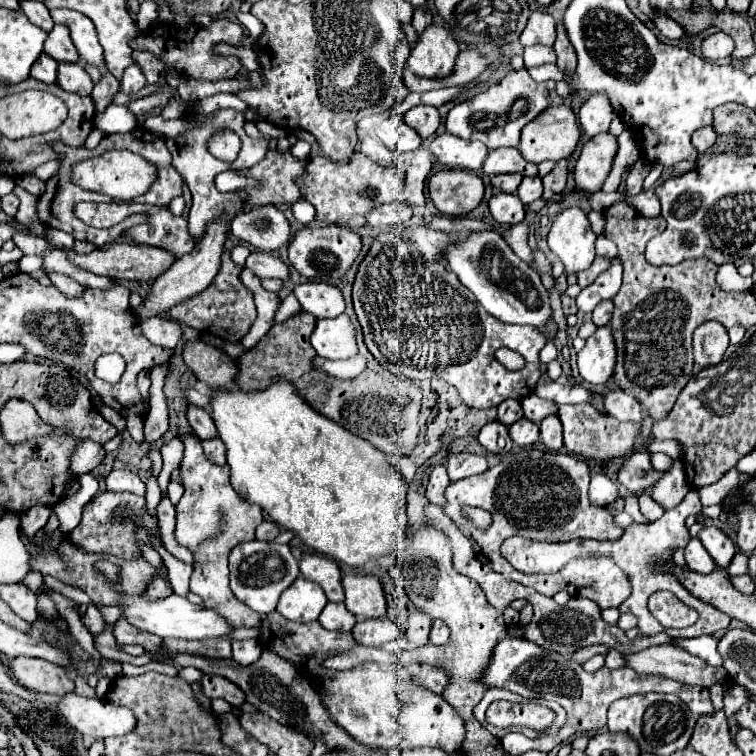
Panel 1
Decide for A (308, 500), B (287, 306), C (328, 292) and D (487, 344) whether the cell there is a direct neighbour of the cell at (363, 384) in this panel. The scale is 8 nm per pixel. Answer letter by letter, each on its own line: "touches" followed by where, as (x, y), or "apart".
A: touches (311, 406)
B: touches (290, 317)
C: touches (311, 314)
D: touches (405, 378)

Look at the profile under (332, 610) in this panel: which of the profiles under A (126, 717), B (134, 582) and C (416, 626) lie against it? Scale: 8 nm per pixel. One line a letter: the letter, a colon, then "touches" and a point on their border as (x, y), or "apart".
A: apart
B: apart
C: apart

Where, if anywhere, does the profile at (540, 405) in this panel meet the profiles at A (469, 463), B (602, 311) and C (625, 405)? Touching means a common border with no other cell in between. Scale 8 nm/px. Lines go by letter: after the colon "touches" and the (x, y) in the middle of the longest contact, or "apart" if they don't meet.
A: apart
B: apart
C: apart

